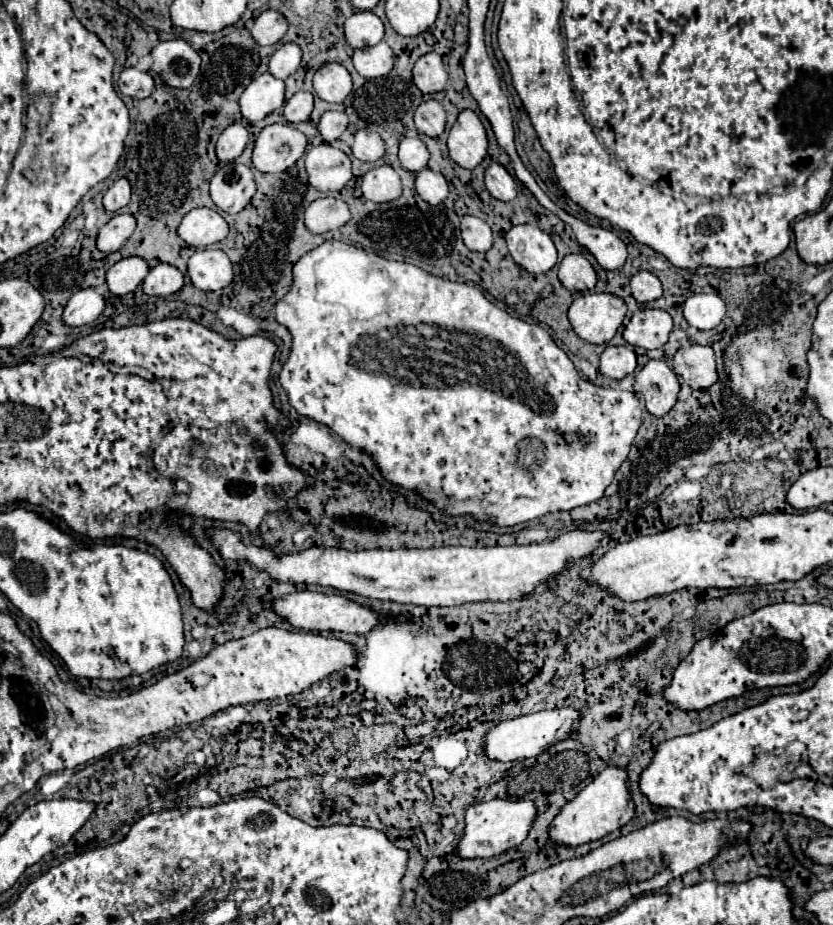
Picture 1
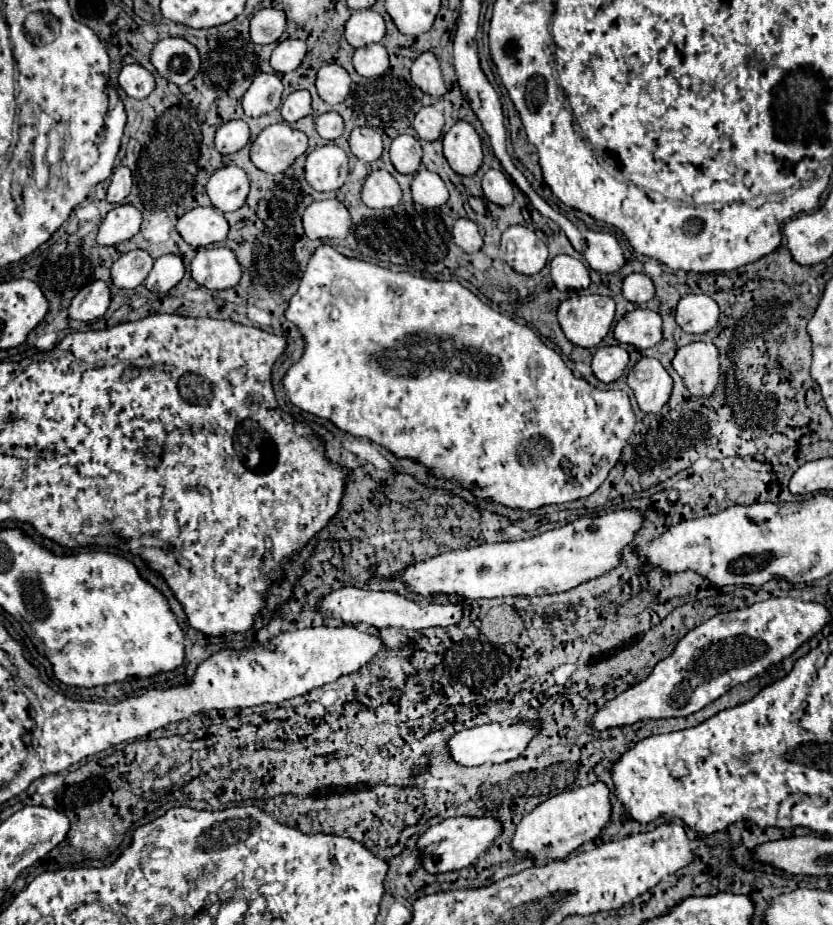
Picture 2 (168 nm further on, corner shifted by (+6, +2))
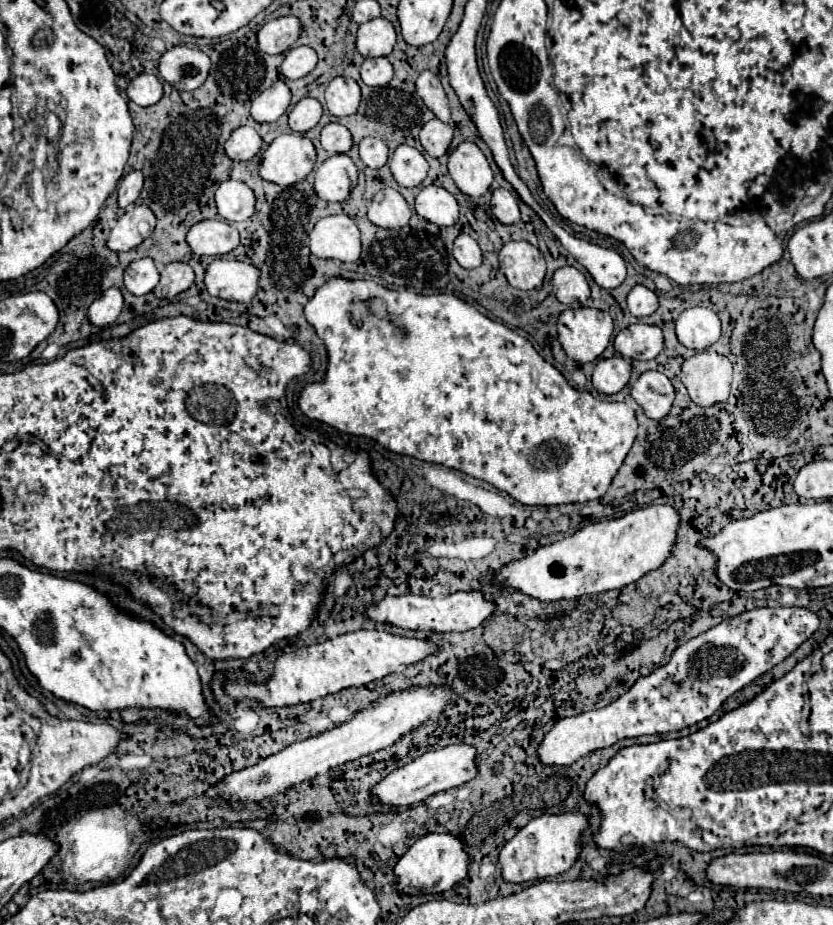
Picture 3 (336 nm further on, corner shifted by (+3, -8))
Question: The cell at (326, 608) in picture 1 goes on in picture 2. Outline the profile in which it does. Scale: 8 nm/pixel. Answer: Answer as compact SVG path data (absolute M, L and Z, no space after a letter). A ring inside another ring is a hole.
M342 587L332 591L328 597L320 601L320 609L340 617L344 623L350 625L364 625L364 627L402 627L402 629L424 629L424 627L448 627L456 625L462 619L462 605L458 603L428 603L418 605L398 593L392 591L366 591L356 587Z

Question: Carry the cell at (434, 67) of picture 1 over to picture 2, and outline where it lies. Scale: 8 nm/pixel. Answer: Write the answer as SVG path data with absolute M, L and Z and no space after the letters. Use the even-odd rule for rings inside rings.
M426 51L422 53L412 69L412 81L428 95L432 97L442 97L446 93L446 85L444 85L444 79L442 79L442 73L440 73L440 65L438 65L438 59L434 57L434 53Z

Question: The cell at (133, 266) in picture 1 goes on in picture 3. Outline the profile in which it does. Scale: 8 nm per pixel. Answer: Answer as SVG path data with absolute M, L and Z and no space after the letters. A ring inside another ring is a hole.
M139 259L125 269L125 289L133 295L147 295L159 283L159 271L153 259Z

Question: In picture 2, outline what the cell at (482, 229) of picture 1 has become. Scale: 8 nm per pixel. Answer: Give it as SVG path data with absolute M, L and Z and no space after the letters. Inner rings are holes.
M458 219L452 231L452 237L454 237L454 243L466 253L476 253L482 249L482 237L478 233L476 223L470 219Z

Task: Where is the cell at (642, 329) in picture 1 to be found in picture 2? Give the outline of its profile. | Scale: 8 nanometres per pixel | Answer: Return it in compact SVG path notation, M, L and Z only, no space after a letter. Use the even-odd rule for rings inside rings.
M634 309L616 323L614 337L636 349L654 347L662 339L662 317L648 309Z

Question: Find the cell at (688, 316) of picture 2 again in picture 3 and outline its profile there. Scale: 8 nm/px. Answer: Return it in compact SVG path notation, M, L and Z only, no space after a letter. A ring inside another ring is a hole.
M709 307L685 309L675 321L677 339L689 347L703 351L721 337L721 321L717 313Z

